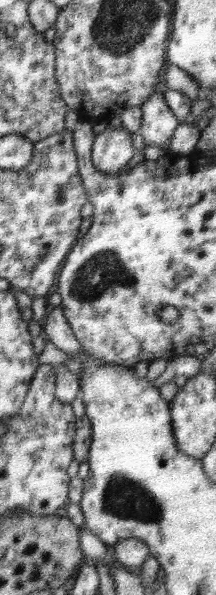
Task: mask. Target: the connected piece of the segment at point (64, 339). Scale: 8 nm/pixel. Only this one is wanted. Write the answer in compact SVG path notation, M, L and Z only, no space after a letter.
M55 307L51 311L47 317L44 330L49 341L68 356L77 355L77 353L84 351L81 342L73 335L61 307Z

